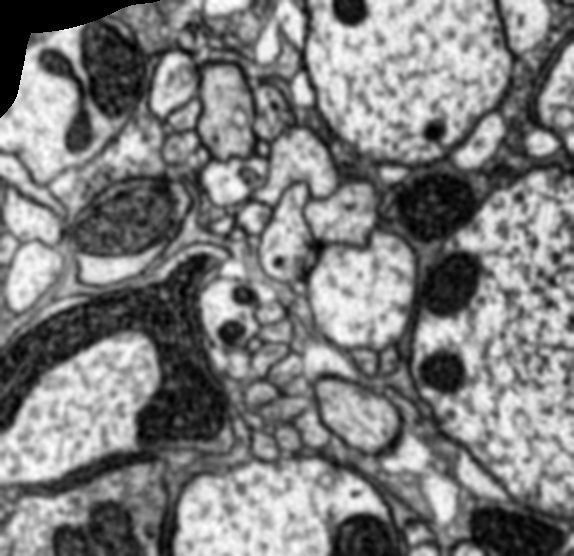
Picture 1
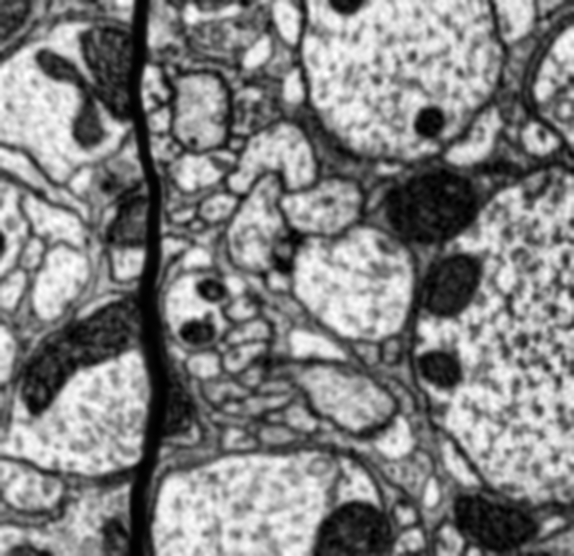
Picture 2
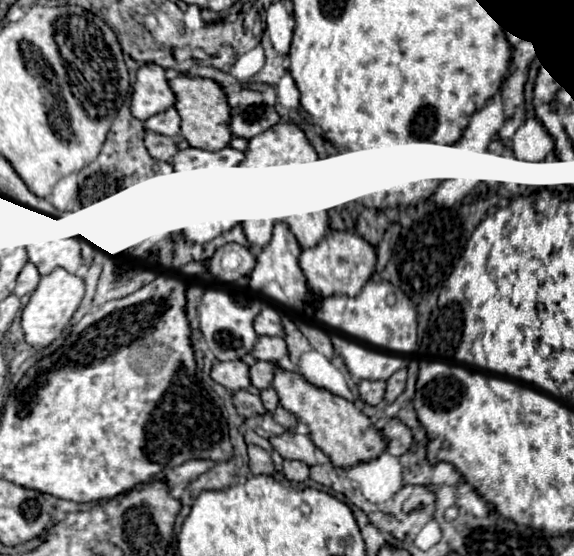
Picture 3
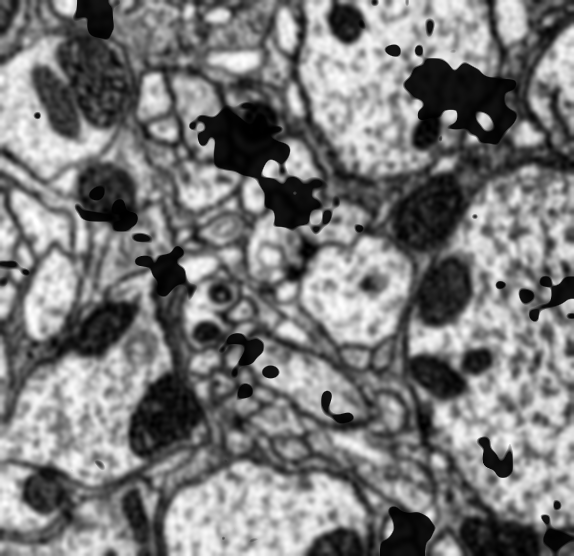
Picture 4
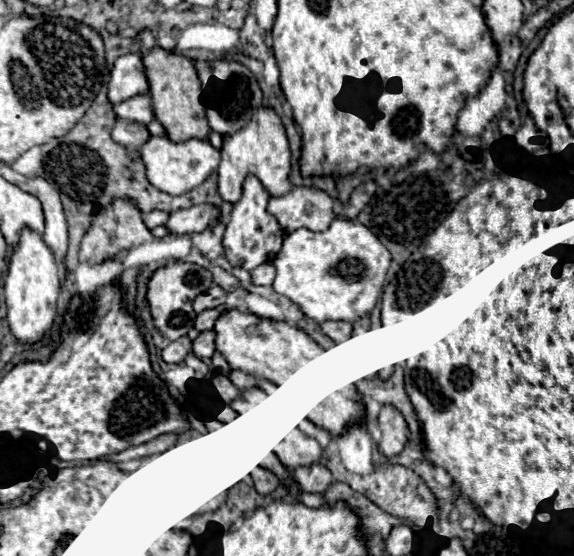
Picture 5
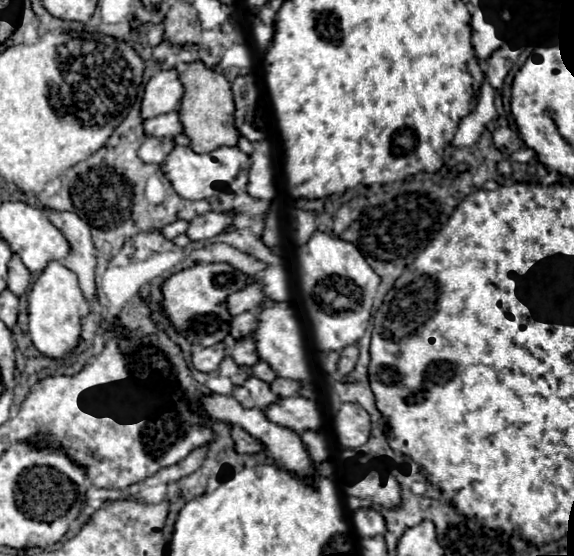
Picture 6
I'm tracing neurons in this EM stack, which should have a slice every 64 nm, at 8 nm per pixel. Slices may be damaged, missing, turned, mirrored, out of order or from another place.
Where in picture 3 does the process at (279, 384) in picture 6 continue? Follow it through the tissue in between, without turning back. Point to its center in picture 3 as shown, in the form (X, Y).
(283, 416)

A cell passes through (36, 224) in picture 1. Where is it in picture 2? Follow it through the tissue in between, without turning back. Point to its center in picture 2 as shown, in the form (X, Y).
(55, 224)

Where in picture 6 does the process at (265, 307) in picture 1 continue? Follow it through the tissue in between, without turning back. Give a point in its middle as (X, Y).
(252, 300)

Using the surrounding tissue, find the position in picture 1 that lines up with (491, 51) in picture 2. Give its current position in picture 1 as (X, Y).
(496, 63)

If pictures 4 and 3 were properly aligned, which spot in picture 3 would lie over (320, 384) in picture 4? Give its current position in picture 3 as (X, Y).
(331, 416)

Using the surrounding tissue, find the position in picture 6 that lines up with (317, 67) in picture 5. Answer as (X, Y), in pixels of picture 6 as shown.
(323, 91)

